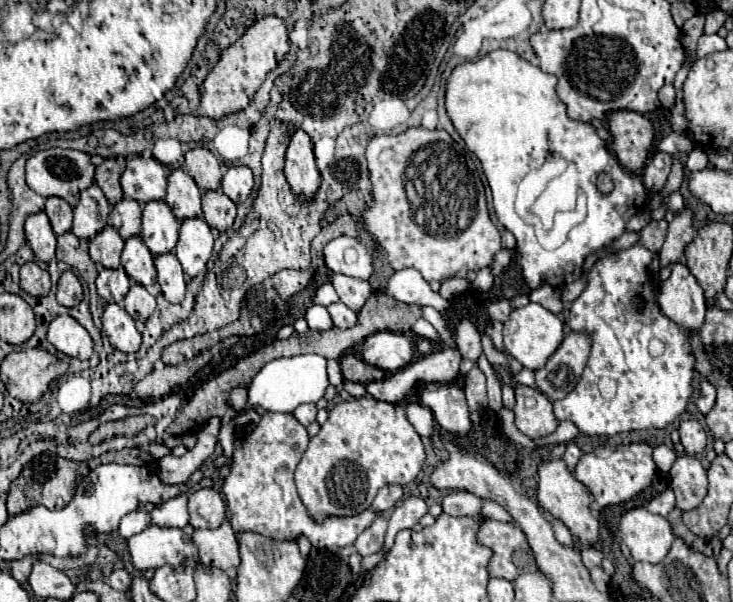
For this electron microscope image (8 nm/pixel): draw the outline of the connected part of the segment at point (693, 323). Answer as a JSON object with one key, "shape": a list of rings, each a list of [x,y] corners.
{"shape":[[[683,261],[673,263],[669,279],[661,283],[659,307],[673,323],[697,331],[705,319],[707,301],[695,275]]]}

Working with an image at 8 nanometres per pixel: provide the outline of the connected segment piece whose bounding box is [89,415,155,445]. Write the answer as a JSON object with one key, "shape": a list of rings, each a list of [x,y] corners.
{"shape":[[[137,415],[137,417],[119,419],[119,421],[109,421],[109,423],[99,425],[89,435],[89,441],[95,445],[95,443],[101,443],[103,439],[109,439],[109,437],[115,437],[115,435],[135,435],[135,433],[143,431],[143,427],[153,425],[153,423],[155,423],[155,419],[151,415]]]}

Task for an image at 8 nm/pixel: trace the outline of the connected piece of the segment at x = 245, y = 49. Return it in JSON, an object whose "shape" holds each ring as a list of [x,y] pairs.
{"shape":[[[263,17],[255,21],[235,43],[231,43],[227,49],[221,51],[217,65],[205,77],[201,85],[199,115],[211,119],[223,119],[229,113],[245,109],[249,99],[265,81],[265,75],[271,69],[275,69],[275,65],[285,57],[287,51],[289,51],[289,37],[285,23],[279,17]]]}

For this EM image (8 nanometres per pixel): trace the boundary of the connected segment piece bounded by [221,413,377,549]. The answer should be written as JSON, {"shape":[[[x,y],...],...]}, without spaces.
{"shape":[[[265,413],[251,431],[251,435],[247,435],[245,441],[235,447],[231,475],[225,479],[221,487],[229,511],[229,521],[235,533],[255,531],[281,541],[305,535],[315,547],[333,549],[333,545],[345,547],[355,543],[359,533],[365,531],[365,527],[369,527],[369,523],[377,515],[371,509],[353,517],[331,515],[325,517],[321,523],[315,521],[309,515],[309,511],[305,511],[305,505],[297,495],[293,471],[299,459],[303,457],[307,445],[309,445],[307,429],[301,423],[297,423],[293,415]]]}

